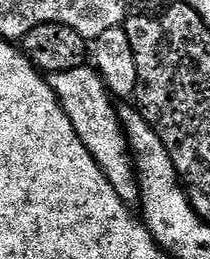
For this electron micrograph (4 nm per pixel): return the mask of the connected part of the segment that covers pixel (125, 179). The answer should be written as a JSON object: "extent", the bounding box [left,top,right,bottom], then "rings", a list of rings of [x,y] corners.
{"extent":[48,65,140,205],"rings":[[[86,65],[79,69],[71,69],[67,73],[49,75],[48,81],[57,99],[63,105],[64,111],[70,117],[80,140],[95,157],[96,163],[103,169],[104,175],[119,193],[120,199],[130,205],[138,202],[140,191],[136,167],[133,164],[133,156],[125,137],[125,130],[122,129],[120,112],[116,104],[114,107],[112,94],[96,68]]]}

